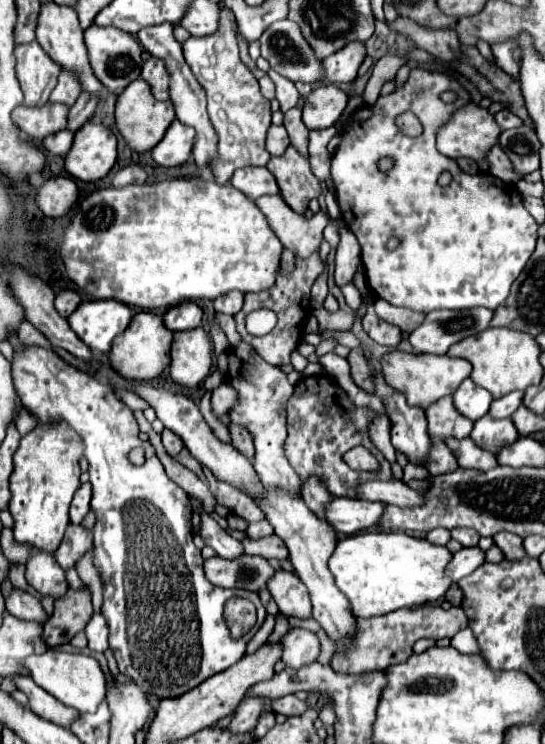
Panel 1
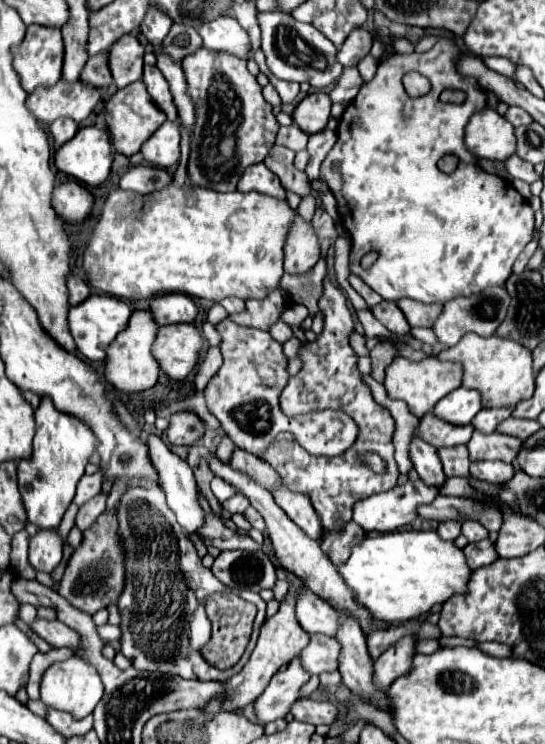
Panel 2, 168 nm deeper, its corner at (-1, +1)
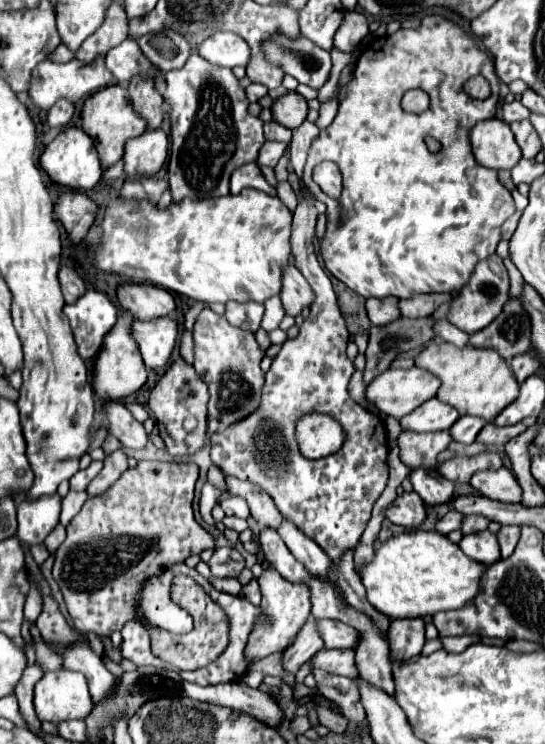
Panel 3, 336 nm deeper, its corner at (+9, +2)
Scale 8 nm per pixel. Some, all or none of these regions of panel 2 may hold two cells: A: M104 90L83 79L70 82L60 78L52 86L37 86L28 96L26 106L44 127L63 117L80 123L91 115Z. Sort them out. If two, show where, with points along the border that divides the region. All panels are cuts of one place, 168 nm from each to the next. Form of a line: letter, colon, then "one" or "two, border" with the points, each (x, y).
A: one

